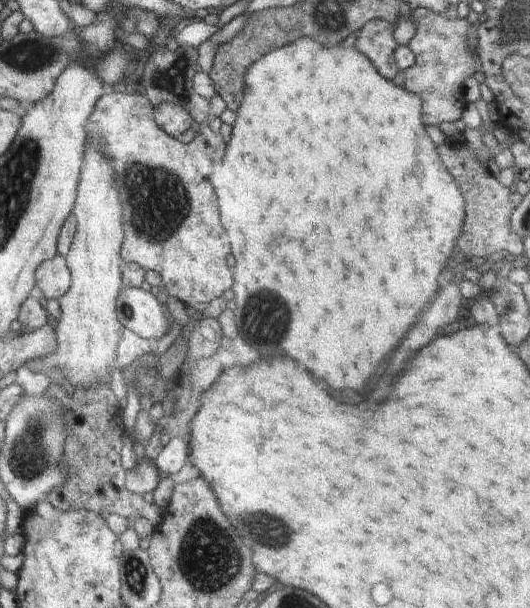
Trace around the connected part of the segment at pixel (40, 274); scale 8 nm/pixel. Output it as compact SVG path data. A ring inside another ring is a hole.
M62 254L57 258L46 260L41 263L37 271L37 284L44 294L44 301L60 299L72 287L72 272L68 271L66 258Z

